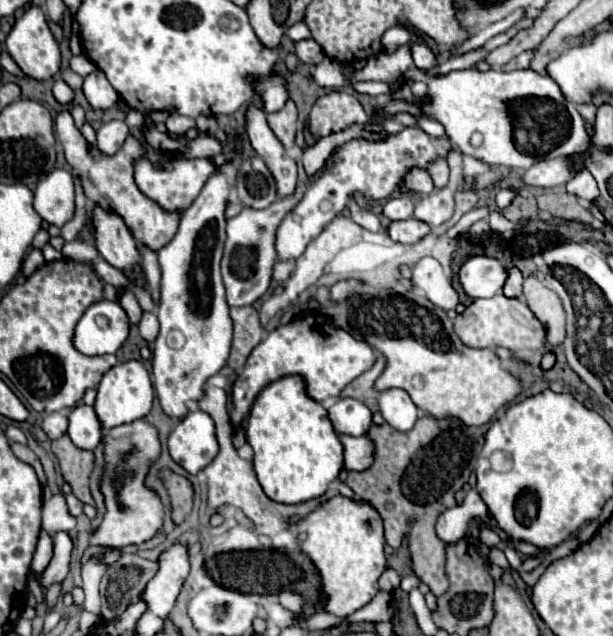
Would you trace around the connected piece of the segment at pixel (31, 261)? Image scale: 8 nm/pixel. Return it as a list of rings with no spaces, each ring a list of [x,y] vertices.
[[[33,248],[28,253],[25,261],[23,261],[21,274],[29,277],[33,272],[45,264],[45,259],[41,249]]]

